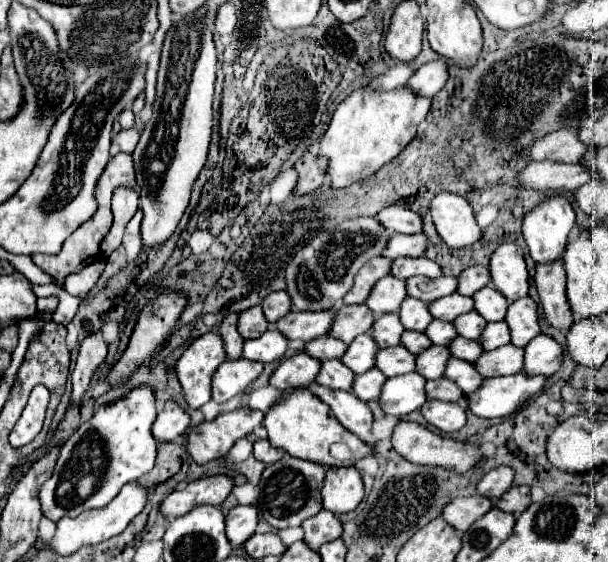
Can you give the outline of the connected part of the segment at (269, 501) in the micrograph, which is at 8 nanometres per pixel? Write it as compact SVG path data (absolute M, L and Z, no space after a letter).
M284 456L276 464L266 466L260 480L260 512L262 518L276 530L300 526L306 518L318 514L322 510L322 482L326 476L326 468L320 464L310 464L306 460L298 460L292 456Z

